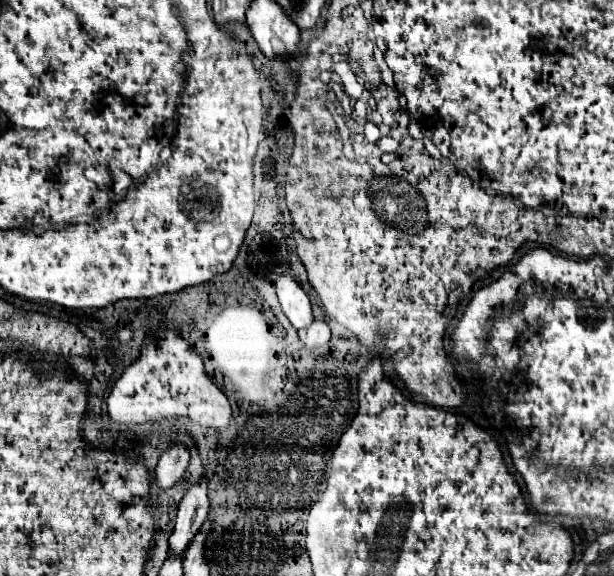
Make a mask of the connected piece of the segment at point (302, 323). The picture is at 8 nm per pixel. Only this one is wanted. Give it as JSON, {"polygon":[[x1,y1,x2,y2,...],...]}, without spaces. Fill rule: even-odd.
{"polygon":[[282,274,276,278,276,290,278,290,278,300,282,304,282,310,292,322,292,326,296,330,310,326,314,316,312,316,310,300,302,290,302,286,292,276]]}

